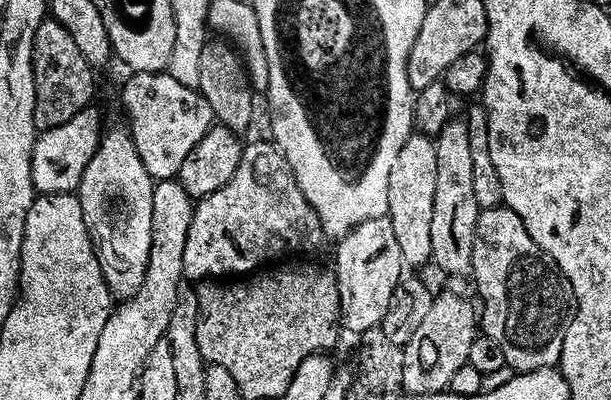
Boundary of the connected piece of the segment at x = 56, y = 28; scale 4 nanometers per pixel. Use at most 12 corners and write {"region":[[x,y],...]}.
{"region":[[61,24],[35,38],[35,129],[92,106],[95,75]]}

